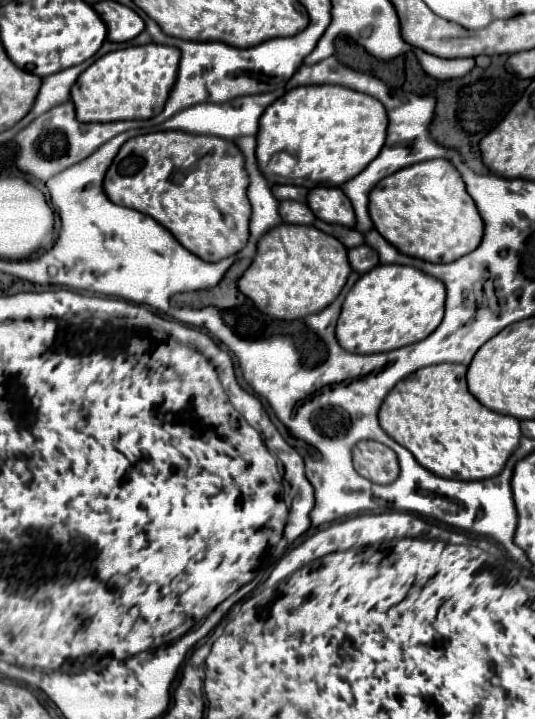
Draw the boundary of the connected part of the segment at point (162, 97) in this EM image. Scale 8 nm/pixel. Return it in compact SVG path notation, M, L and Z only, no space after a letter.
M145 44L109 52L93 62L75 82L71 100L83 122L117 122L117 120L147 120L157 116L175 84L181 52L173 46Z

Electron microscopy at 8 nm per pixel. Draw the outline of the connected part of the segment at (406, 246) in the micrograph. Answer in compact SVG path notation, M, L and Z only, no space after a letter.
M447 160L413 164L383 178L369 196L375 230L401 254L425 262L453 262L473 252L483 238L483 220L465 190L459 172Z

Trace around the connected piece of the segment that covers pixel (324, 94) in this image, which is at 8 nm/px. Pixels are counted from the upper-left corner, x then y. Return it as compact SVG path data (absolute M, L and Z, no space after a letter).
M299 86L263 112L257 132L257 164L271 184L341 186L377 158L385 144L387 112L377 98L345 86Z

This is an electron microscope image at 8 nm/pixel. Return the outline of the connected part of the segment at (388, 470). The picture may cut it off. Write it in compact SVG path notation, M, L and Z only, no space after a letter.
M375 440L357 442L353 448L353 468L375 484L389 484L399 476L397 454Z

